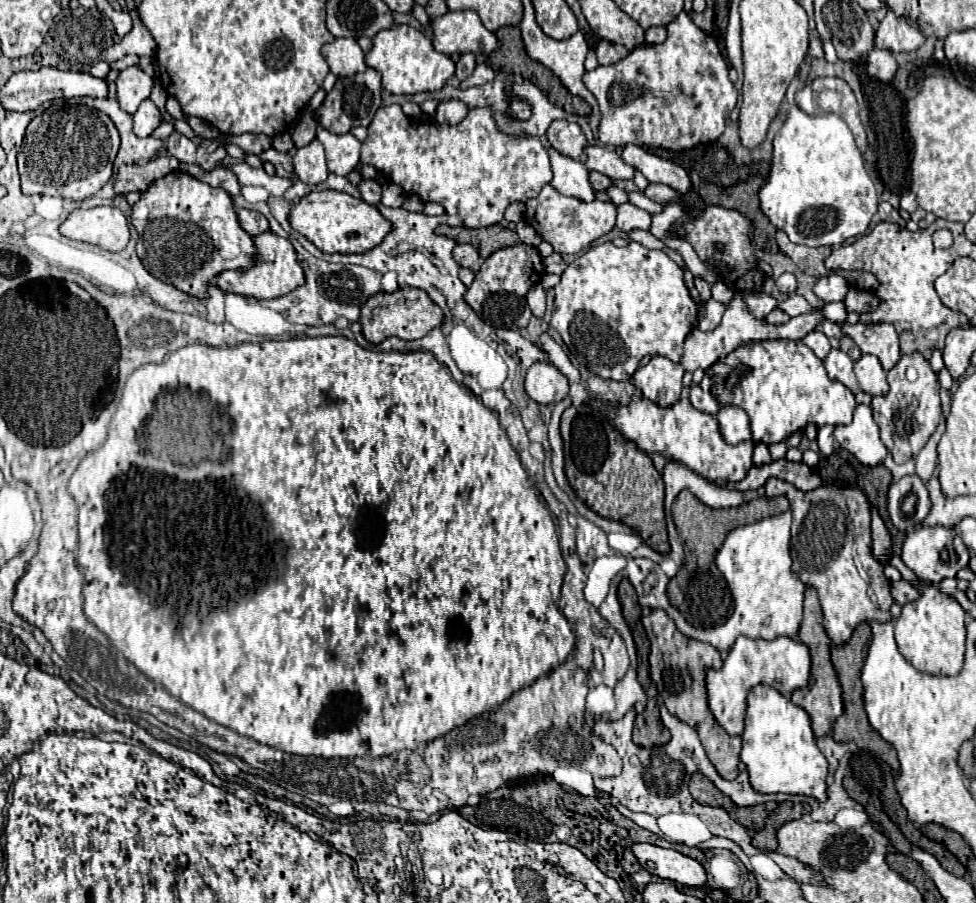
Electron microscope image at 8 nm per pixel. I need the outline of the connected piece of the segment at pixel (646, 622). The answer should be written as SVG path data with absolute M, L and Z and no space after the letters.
M651 610L647 616L643 616L643 628L647 632L647 638L651 642L649 652L649 664L651 664L651 680L655 682L659 696L663 698L667 710L683 720L685 724L693 726L699 734L699 740L711 760L711 764L717 768L717 772L725 780L737 778L739 770L739 752L741 752L741 736L729 736L713 718L707 701L707 690L705 683L705 670L717 663L720 667L723 661L716 648L694 639L675 638L677 628L673 620L663 610Z

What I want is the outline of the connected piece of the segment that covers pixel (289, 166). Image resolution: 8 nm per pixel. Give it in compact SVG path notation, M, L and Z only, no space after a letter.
M269 148L269 150L261 154L261 160L263 160L263 162L269 160L269 162L275 166L277 176L285 176L285 178L295 180L293 162L291 162L291 154L289 154L289 152L279 152L279 150L275 150L275 148Z

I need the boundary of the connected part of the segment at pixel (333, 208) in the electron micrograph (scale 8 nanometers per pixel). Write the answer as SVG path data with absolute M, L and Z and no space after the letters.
M321 190L321 192L311 192L303 196L297 204L293 204L289 212L289 224L293 230L297 230L309 242L313 242L321 252L329 252L329 254L367 252L375 248L391 230L391 224L379 214L375 206L365 204L359 198L353 198L337 190Z

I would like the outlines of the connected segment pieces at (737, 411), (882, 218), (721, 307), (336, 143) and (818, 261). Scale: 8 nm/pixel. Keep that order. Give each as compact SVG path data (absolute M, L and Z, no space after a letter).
M725 404L719 408L715 418L719 422L719 432L727 444L739 444L739 442L751 440L749 418L741 408Z
M887 202L879 204L879 210L875 214L875 222L895 222L899 226L905 226L905 220L899 216L899 212Z
M709 298L709 300L705 302L705 320L701 320L699 328L701 328L703 332L707 332L707 330L715 330L715 328L719 326L719 322L721 322L725 310L727 310L725 304L721 304L721 302Z
M317 124L317 140L325 146L329 172L347 176L359 164L361 142L353 134L335 136Z
M777 232L775 236L779 250L785 252L795 264L797 268L801 268L805 274L821 278L821 276L828 276L830 271L825 267L825 258L830 255L832 248L830 246L823 246L812 248L809 246L797 246L793 242L789 242L789 238L785 236L785 232Z

